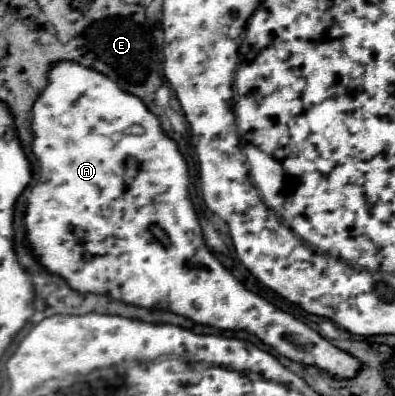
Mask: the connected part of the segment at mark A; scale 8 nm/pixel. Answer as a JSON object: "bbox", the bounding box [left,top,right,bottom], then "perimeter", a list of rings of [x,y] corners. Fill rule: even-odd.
{"bbox":[24,62,360,378],"perimeter":[[[60,62],[60,64],[52,66],[48,86],[40,94],[40,98],[36,100],[36,104],[32,108],[32,114],[34,114],[34,118],[32,118],[32,132],[34,132],[32,150],[34,150],[36,158],[38,158],[40,174],[38,174],[36,186],[30,190],[28,212],[24,216],[24,224],[26,224],[26,232],[28,232],[30,250],[40,258],[40,262],[46,266],[48,272],[60,274],[78,292],[94,292],[94,294],[106,294],[108,292],[114,300],[144,306],[144,308],[164,308],[164,310],[170,310],[174,314],[182,314],[182,316],[186,316],[186,318],[190,318],[190,320],[194,320],[198,324],[208,324],[208,326],[214,326],[214,328],[220,328],[220,330],[246,330],[250,334],[256,334],[264,344],[278,350],[282,356],[286,356],[290,360],[296,360],[296,362],[302,362],[302,364],[314,364],[314,366],[326,370],[328,374],[332,374],[336,378],[356,376],[356,372],[360,370],[360,364],[356,364],[356,358],[352,358],[346,352],[332,346],[326,338],[322,338],[318,332],[314,332],[304,322],[296,320],[294,316],[290,316],[290,314],[278,310],[278,308],[274,308],[264,298],[248,292],[220,264],[220,260],[206,248],[204,238],[202,238],[202,230],[200,230],[200,222],[198,222],[194,206],[190,202],[188,166],[186,166],[182,154],[178,152],[176,142],[170,140],[162,132],[160,120],[142,104],[142,100],[138,100],[136,96],[132,96],[128,92],[122,92],[116,82],[108,80],[106,76],[100,76],[100,72],[92,72],[92,68],[84,68],[82,64],[76,64],[76,62]],[[134,146],[142,146],[142,150],[138,150],[134,154]]]}

